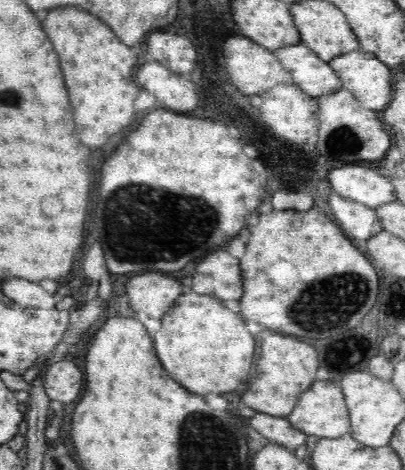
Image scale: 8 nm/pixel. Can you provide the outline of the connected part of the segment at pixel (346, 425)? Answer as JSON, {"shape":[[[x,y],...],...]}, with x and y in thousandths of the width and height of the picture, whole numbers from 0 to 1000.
{"shape":[[[778,806],[768,821],[736,843],[736,855],[723,868],[723,877],[706,889],[723,911],[753,921],[793,932],[842,932],[852,923],[864,923],[862,870],[852,862],[849,843],[837,821],[825,821],[822,813]]]}

